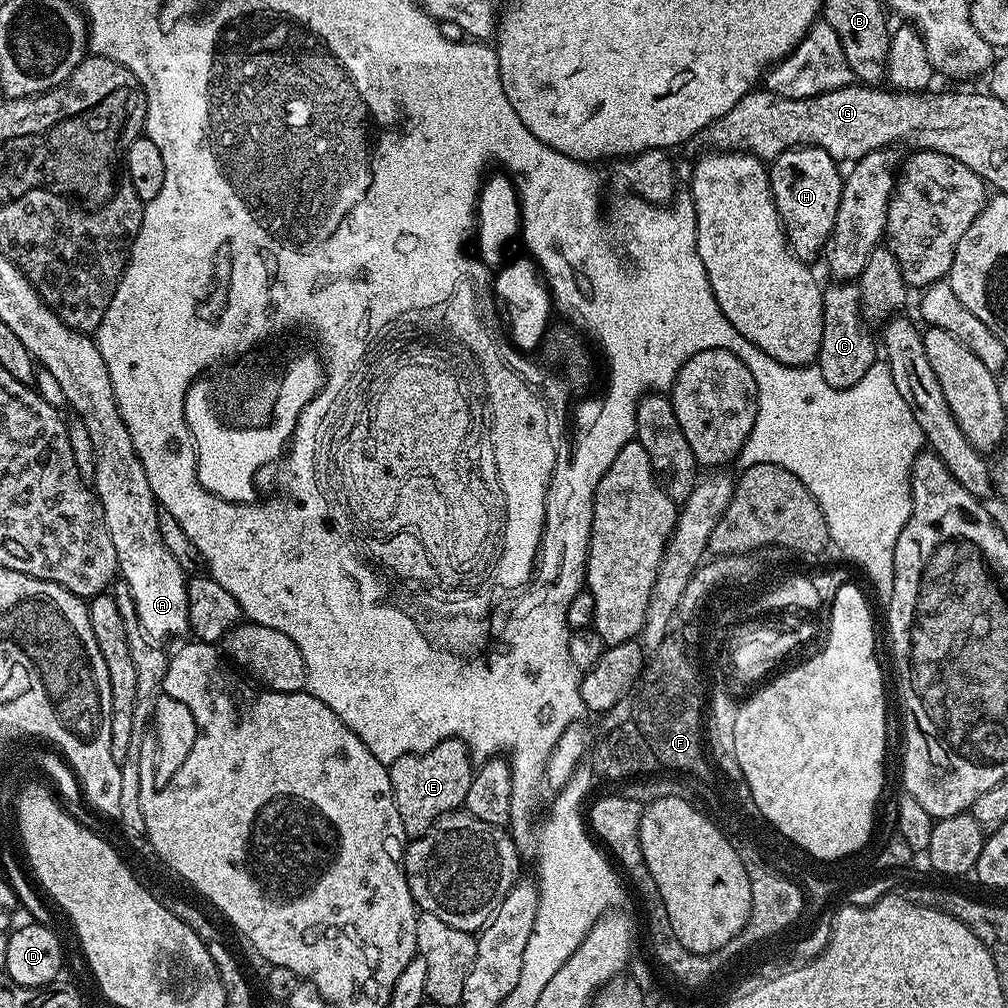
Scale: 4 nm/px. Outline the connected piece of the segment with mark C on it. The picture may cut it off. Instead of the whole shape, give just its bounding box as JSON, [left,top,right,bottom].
[818,282,878,388]

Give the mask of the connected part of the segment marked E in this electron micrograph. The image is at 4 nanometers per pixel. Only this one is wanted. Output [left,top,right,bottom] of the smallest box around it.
[388,740,474,838]

